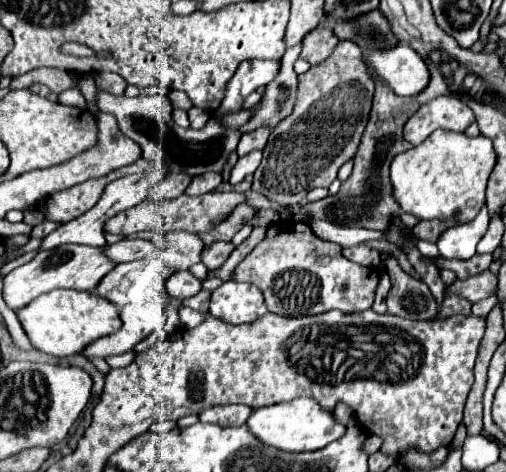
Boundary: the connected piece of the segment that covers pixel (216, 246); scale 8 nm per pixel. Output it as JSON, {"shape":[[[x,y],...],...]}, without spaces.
{"shape":[[[217,241],[217,243],[213,243],[211,247],[205,247],[205,249],[203,249],[201,261],[203,261],[203,265],[205,265],[209,271],[215,271],[215,269],[219,269],[219,267],[227,261],[227,257],[231,255],[233,249],[235,249],[233,243]]]}

